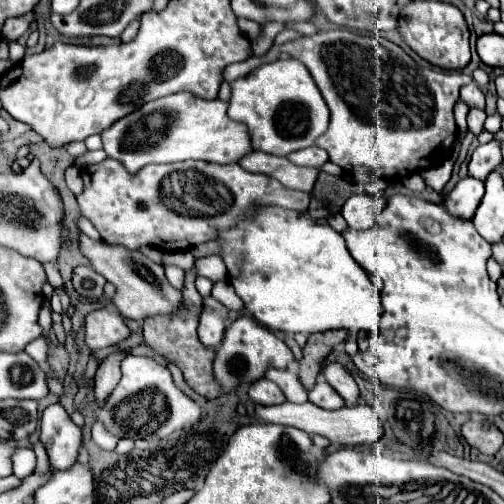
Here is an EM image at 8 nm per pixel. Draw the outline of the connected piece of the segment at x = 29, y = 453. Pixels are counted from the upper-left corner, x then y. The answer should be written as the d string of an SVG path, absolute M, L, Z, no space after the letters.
M17 448L13 454L13 474L27 478L35 470L35 452L33 448Z

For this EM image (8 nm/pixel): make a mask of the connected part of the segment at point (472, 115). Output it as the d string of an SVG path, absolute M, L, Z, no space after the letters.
M469 110L469 116L467 116L467 128L469 128L469 132L471 134L475 134L475 136L479 136L485 128L483 128L483 124L485 124L485 112L483 110Z

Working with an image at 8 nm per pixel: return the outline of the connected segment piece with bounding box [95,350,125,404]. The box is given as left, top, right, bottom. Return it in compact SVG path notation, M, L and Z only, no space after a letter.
M117 350L109 354L103 364L99 366L95 374L95 400L97 404L103 404L103 400L115 390L115 384L119 382L119 362L125 358L125 350Z

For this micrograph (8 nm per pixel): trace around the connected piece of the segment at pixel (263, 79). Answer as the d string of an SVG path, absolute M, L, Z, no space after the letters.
M295 58L261 64L249 76L237 78L231 84L227 114L249 128L255 150L273 156L287 156L289 152L311 146L315 136L321 136L329 124L329 108L319 88L311 80L307 68Z

